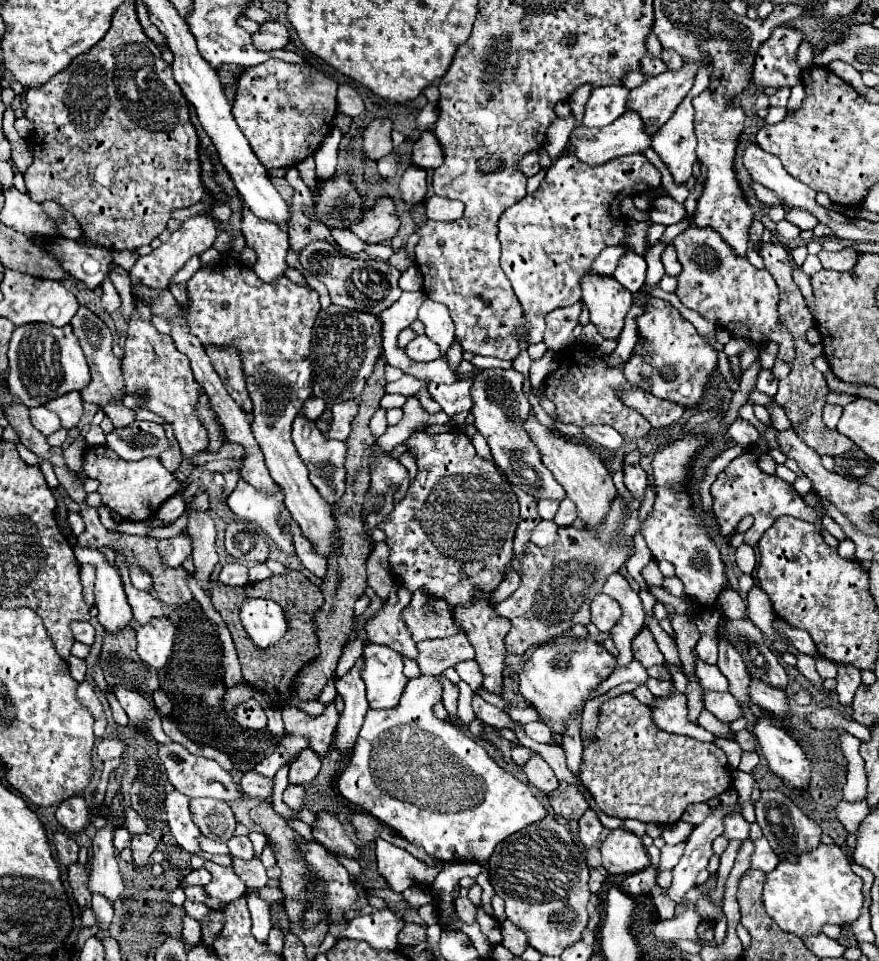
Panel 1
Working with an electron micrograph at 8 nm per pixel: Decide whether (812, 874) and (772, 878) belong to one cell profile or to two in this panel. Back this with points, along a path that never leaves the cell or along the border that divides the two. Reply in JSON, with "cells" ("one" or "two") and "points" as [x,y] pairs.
{"cells":"one","points":[[792,877]]}

